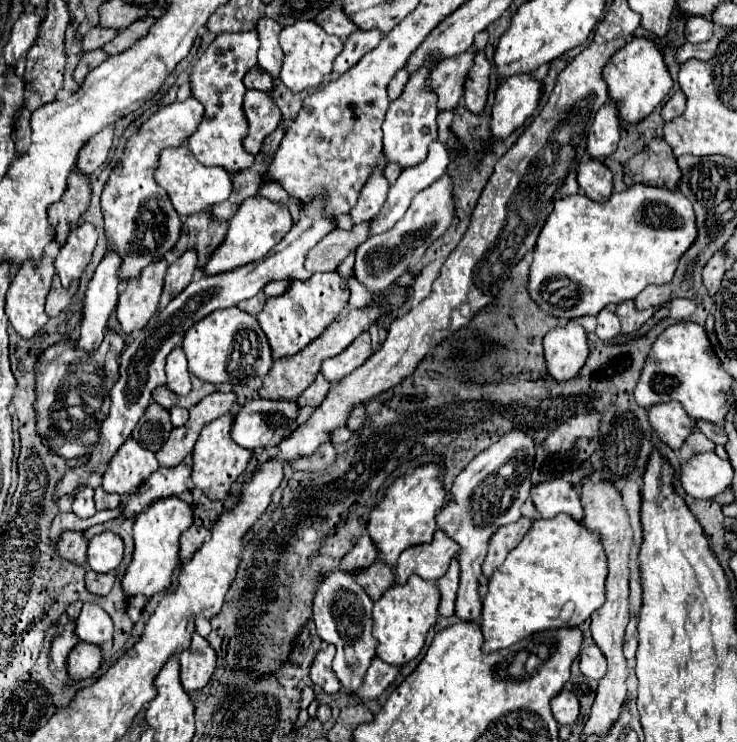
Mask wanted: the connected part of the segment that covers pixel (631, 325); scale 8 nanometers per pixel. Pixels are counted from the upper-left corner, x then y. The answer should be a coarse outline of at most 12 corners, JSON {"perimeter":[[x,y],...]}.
{"perimeter":[[633,300],[619,304],[615,314],[621,332],[633,332],[657,308],[637,310]]}

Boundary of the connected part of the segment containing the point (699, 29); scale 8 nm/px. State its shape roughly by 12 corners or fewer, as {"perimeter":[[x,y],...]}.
{"perimeter":[[691,16],[685,22],[689,42],[707,42],[713,22]]}

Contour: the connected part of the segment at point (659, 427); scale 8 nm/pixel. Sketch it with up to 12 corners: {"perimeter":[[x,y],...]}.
{"perimeter":[[679,402],[649,408],[649,422],[663,442],[679,450],[695,420]]}

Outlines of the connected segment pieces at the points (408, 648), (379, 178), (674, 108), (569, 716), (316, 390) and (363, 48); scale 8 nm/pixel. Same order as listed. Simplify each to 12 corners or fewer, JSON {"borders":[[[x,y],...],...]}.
{"borders":[[[411,576],[373,608],[377,656],[411,662],[437,620],[435,582]],[[383,154],[351,210],[355,224],[373,220],[389,192]],[[681,90],[665,102],[661,116],[673,120],[685,110]],[[561,690],[551,700],[559,724],[571,726],[579,716],[579,700],[573,692]],[[317,374],[315,382],[299,396],[299,406],[317,408],[331,384]],[[379,28],[351,34],[333,74],[347,72],[381,42]]]}

